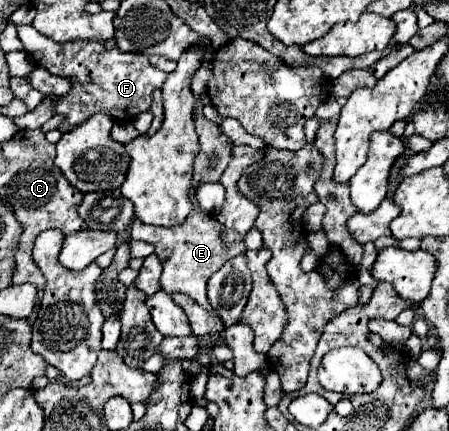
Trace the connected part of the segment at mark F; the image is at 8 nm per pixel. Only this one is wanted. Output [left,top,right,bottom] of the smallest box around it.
[18,26,166,134]

